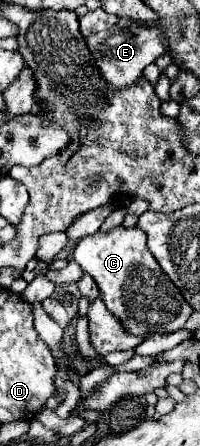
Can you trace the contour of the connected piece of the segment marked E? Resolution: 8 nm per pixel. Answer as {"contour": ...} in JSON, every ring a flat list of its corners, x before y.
{"contour":[[120,19,114,27,86,37,86,45,94,57,96,69,102,73,102,79,114,91,124,89,126,85,132,85,134,81,138,81,142,77,144,67,154,63,156,57,164,53,158,29,146,29,146,27,142,27,134,21,128,21,128,19]]}

